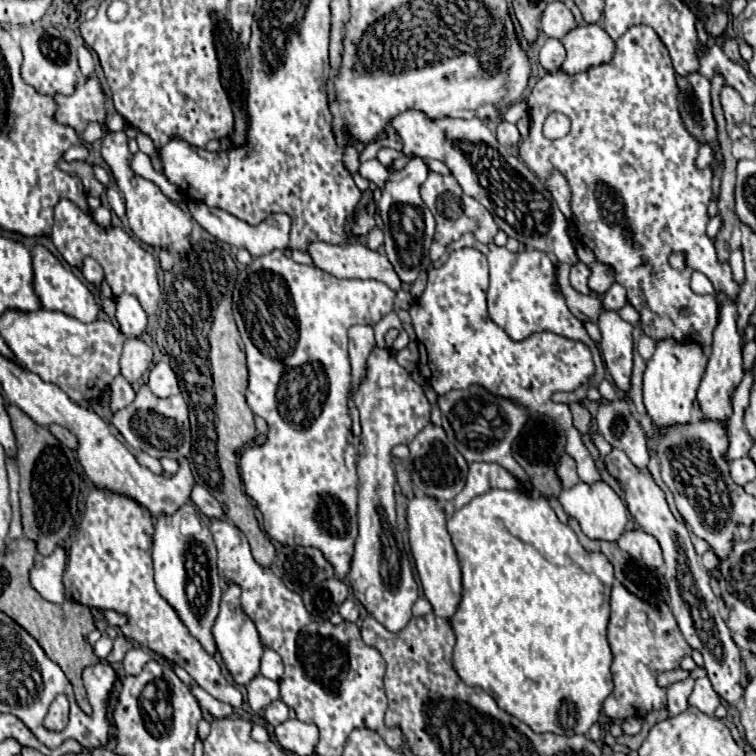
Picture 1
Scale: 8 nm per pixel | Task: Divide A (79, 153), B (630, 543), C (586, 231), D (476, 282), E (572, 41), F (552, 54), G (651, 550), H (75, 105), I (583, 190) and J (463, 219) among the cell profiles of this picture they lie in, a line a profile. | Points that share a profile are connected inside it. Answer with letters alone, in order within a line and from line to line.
A
B G
C I
D
E
F
H
J

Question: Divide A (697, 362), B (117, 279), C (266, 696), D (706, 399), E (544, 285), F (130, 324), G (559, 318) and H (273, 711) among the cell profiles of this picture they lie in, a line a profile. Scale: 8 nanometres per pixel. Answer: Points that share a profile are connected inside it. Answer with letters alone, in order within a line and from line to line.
A
B
C
D
E G
F
H

